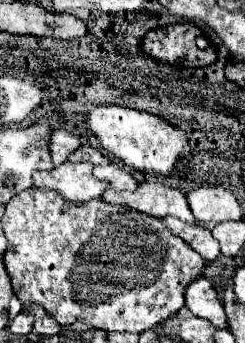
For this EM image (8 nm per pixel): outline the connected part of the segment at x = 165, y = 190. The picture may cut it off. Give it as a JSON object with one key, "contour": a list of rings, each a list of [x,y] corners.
{"contour":[[[140,183],[134,191],[108,189],[102,193],[100,199],[110,205],[124,205],[140,213],[148,213],[152,217],[174,215],[184,223],[194,223],[190,207],[186,205],[184,191],[162,183]]]}

